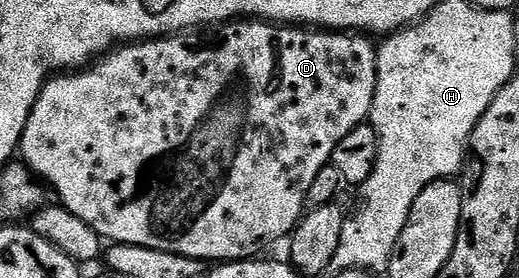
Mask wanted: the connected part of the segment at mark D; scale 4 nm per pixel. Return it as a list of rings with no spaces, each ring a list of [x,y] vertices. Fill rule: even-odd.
[[[240,17],[230,23],[220,23],[218,25],[208,26],[206,29],[188,29],[178,35],[165,35],[162,37],[147,37],[142,41],[132,41],[119,46],[107,52],[106,55],[94,60],[93,65],[88,65],[82,69],[76,70],[74,73],[59,73],[47,80],[47,84],[41,89],[41,93],[37,97],[37,101],[33,105],[33,109],[29,113],[29,121],[23,130],[21,140],[21,155],[23,151],[22,162],[48,188],[49,186],[55,190],[58,202],[65,209],[69,209],[69,213],[73,213],[73,217],[77,217],[81,221],[85,221],[85,225],[89,225],[104,240],[111,243],[124,243],[125,245],[141,245],[145,249],[161,249],[165,253],[177,253],[184,255],[190,259],[202,259],[204,261],[238,261],[241,259],[249,259],[258,256],[266,249],[270,243],[275,243],[278,239],[286,240],[298,225],[300,219],[305,214],[307,207],[307,194],[309,193],[309,185],[313,185],[313,177],[317,177],[317,173],[321,173],[321,169],[328,166],[333,157],[333,149],[337,149],[337,145],[341,145],[341,140],[349,133],[353,133],[353,129],[364,126],[368,122],[371,114],[371,106],[373,105],[373,97],[375,96],[375,86],[377,85],[377,61],[375,60],[376,44],[372,42],[366,34],[363,33],[332,33],[326,29],[308,29],[302,25],[283,25],[279,26],[266,21],[257,19],[248,19]]]

